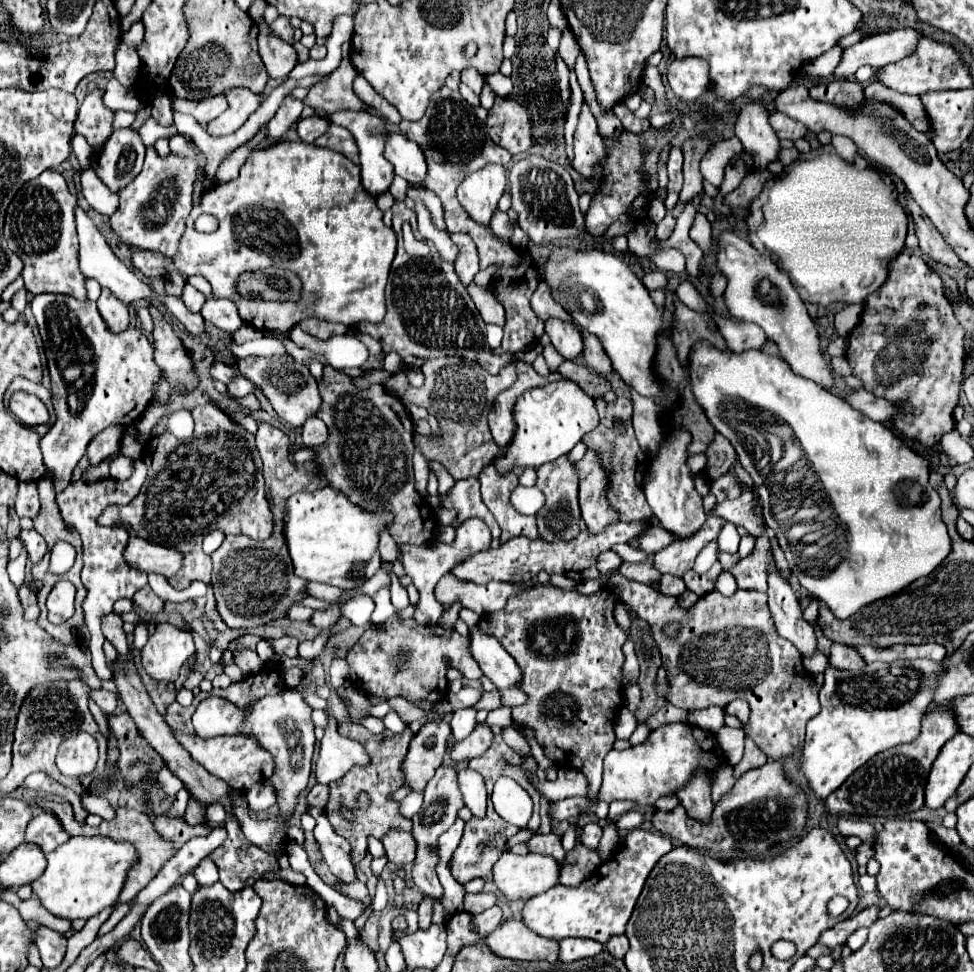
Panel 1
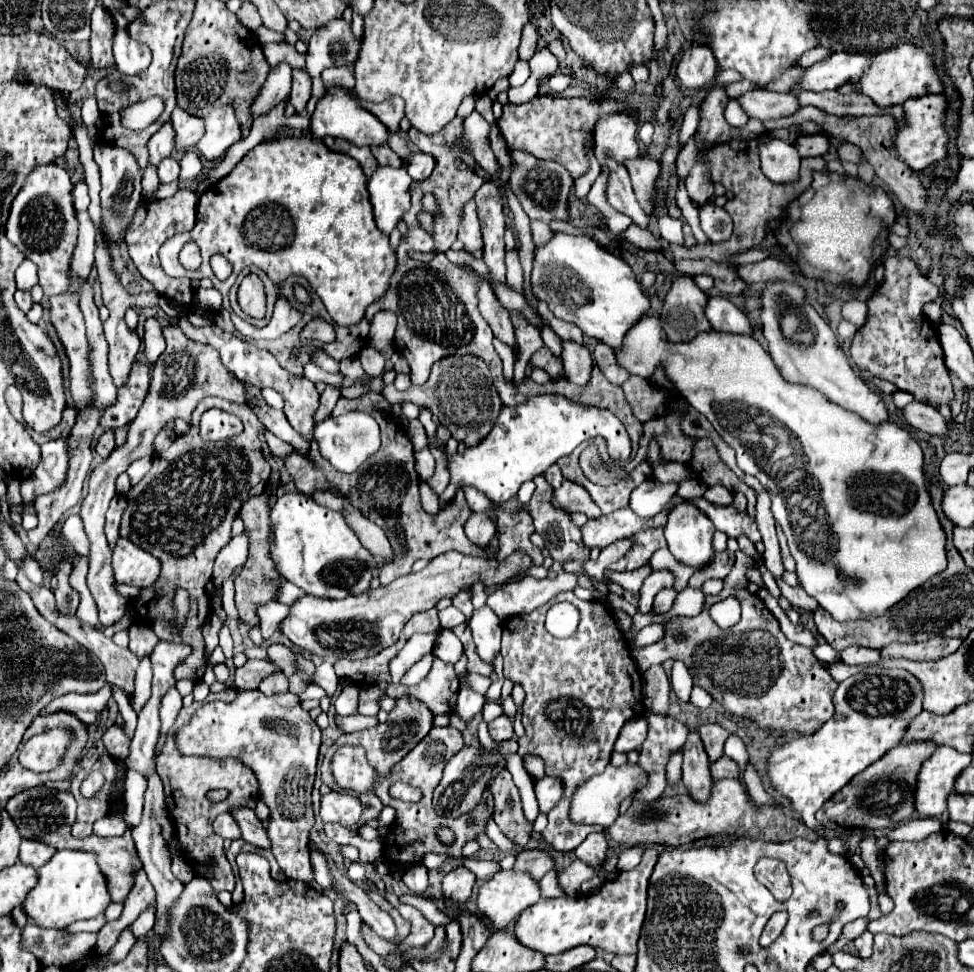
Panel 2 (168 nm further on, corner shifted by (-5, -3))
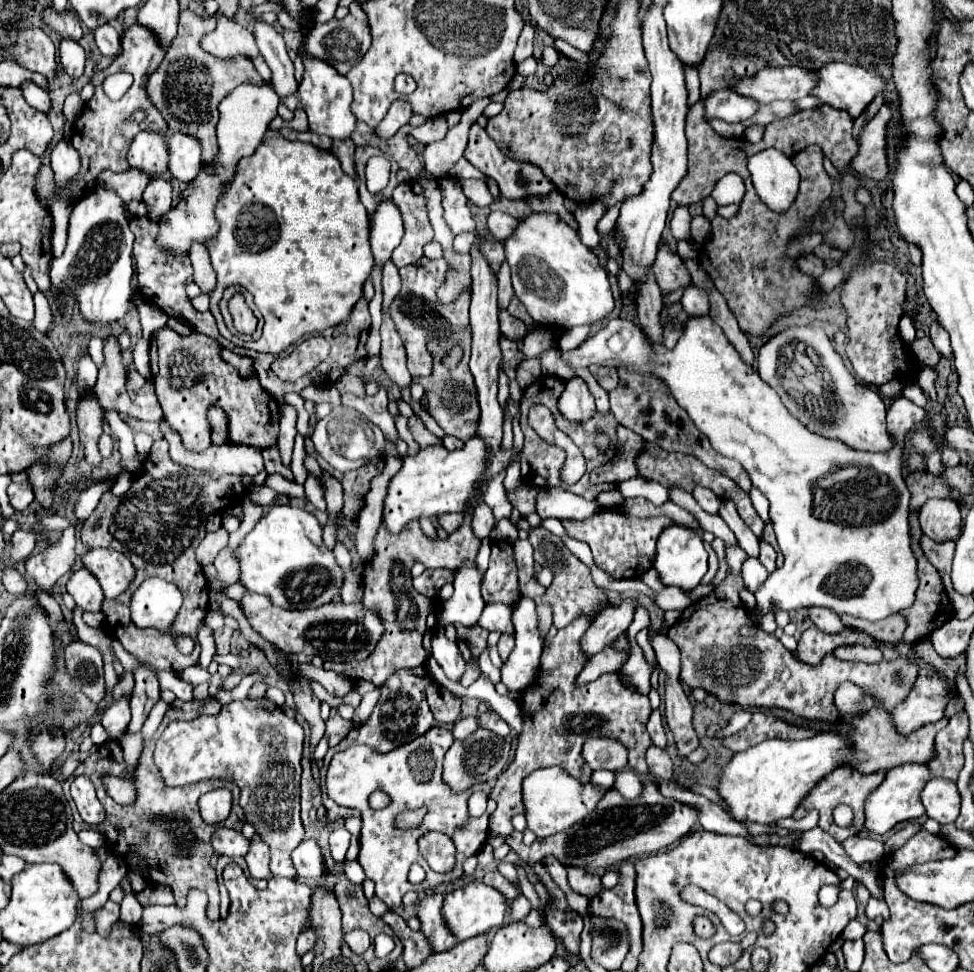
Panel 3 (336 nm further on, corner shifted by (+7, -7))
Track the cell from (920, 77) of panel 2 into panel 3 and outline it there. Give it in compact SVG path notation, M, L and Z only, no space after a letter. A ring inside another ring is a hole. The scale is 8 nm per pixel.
M828 62L822 68L818 68L816 74L818 74L818 84L812 90L812 96L818 98L816 108L834 106L834 108L846 110L852 118L858 118L864 112L864 108L872 102L874 94L882 92L882 78L878 74L874 74L874 72L864 70L862 66L856 66L856 64Z

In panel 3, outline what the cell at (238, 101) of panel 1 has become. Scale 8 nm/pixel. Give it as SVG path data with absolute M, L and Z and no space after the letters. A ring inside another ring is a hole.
M170 134L168 138L168 170L180 182L190 182L194 174L198 174L200 166L200 148L194 138L186 138L186 134Z

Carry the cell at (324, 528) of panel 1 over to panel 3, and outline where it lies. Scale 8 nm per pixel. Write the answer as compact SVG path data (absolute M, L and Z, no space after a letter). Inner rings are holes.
M270 506L256 522L254 530L238 544L236 558L240 564L238 582L248 592L264 594L274 606L282 606L286 610L306 610L328 604L340 592L344 582L342 568L322 542L318 520L300 506Z

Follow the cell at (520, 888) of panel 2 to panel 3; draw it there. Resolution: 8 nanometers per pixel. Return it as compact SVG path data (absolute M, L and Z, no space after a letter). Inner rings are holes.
M470 882L468 886L462 886L462 888L446 894L444 904L442 904L442 918L444 918L448 932L458 942L462 942L466 938L474 938L478 934L486 934L486 932L500 928L504 922L506 908L508 908L508 902L496 888L486 886L484 882Z

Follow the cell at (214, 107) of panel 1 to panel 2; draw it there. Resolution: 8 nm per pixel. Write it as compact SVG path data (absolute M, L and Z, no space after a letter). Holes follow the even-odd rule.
M176 108L172 112L172 124L176 130L176 150L184 152L190 146L196 146L196 142L204 134L204 118L192 116L182 108Z

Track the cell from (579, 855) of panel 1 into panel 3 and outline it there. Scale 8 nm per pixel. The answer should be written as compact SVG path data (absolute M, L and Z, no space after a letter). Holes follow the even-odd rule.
M518 896L510 906L510 920L524 920L530 912L530 902L526 896Z

